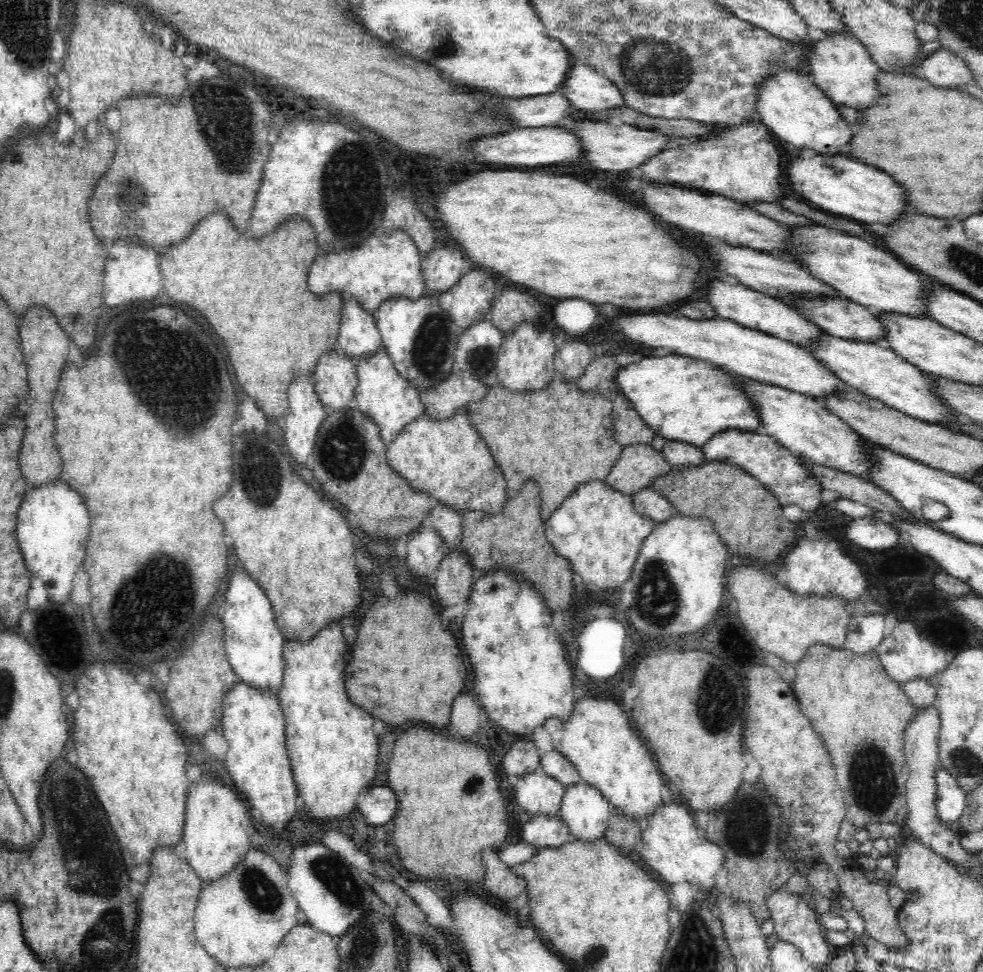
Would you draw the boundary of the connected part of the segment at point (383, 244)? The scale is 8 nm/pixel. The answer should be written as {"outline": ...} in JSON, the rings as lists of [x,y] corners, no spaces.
{"outline":[[[400,229],[392,230],[390,234],[384,234],[380,238],[370,237],[366,242],[361,242],[358,248],[351,251],[338,251],[320,253],[310,268],[310,293],[326,300],[328,294],[338,293],[342,300],[354,298],[366,313],[376,317],[378,307],[386,300],[394,297],[418,298],[424,291],[424,279],[422,279],[421,254],[416,243],[410,239],[408,233]]]}

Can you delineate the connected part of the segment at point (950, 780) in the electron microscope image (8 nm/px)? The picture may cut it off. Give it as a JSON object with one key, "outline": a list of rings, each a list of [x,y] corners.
{"outline":[[[938,768],[935,772],[935,784],[937,784],[938,817],[942,824],[958,824],[966,806],[966,793],[958,786],[956,779],[946,771]]]}

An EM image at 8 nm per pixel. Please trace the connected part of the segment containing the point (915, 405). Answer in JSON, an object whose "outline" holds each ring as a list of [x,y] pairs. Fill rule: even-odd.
{"outline":[[[824,333],[810,346],[804,347],[804,350],[814,355],[840,381],[846,383],[846,386],[854,388],[862,395],[927,423],[936,425],[936,421],[943,421],[945,424],[952,424],[952,409],[934,396],[935,392],[925,373],[899,358],[881,343],[850,341]]]}

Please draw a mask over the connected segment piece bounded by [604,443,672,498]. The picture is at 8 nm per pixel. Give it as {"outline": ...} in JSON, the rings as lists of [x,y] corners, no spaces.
{"outline":[[[634,443],[623,449],[604,482],[632,498],[650,487],[656,478],[668,474],[671,468],[662,453],[652,449],[650,444]]]}

